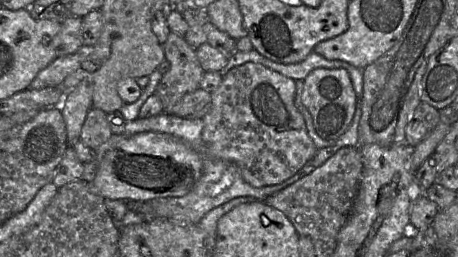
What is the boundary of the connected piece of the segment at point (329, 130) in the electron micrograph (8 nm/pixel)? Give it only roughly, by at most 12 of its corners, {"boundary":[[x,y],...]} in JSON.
{"boundary":[[317,68],[303,80],[316,133],[335,142],[357,95],[346,69]]}

